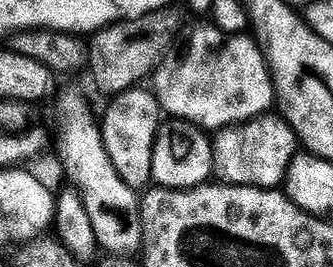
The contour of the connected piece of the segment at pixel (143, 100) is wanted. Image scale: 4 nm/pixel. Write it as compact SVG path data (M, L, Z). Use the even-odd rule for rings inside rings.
M142 86L132 87L110 100L111 103L101 115L101 130L105 153L109 153L109 161L113 161L113 169L121 177L121 181L136 193L143 193L152 186L153 173L152 153L155 149L154 132L158 130L159 117L164 110L159 106L159 99L154 90L143 91Z

